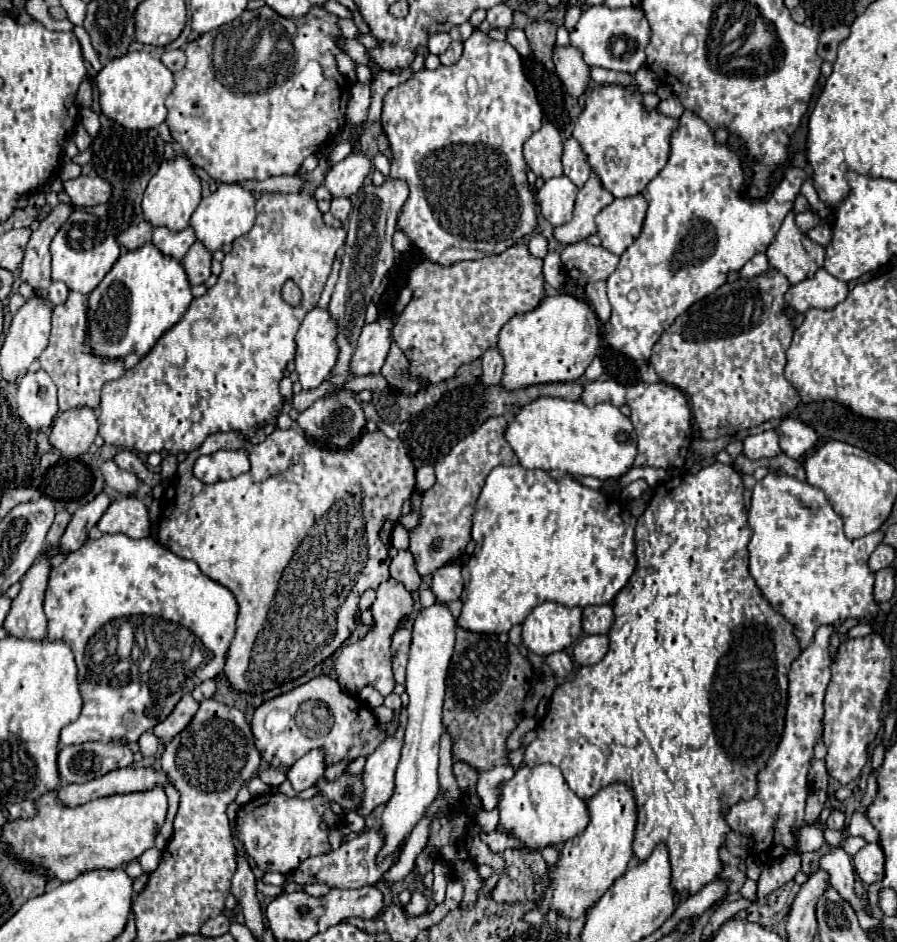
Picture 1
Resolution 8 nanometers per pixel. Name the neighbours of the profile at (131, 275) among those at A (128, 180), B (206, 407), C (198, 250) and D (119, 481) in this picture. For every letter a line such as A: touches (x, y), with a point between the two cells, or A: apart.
A: touches (137, 248)
B: touches (169, 328)
C: touches (185, 273)
D: apart

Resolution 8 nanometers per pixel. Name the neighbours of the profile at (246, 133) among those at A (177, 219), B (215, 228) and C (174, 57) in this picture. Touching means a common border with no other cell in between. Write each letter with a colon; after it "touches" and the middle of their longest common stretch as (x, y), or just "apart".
A: touches (188, 158)
B: touches (227, 183)
C: touches (185, 61)

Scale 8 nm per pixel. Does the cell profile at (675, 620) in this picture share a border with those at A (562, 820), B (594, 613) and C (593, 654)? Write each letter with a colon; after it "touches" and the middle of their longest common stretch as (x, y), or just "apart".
A: touches (561, 773)
B: touches (613, 617)
C: touches (603, 656)

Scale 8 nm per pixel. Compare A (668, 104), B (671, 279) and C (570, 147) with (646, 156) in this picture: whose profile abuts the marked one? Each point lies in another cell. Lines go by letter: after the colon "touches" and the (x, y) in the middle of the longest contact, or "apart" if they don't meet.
A: touches (665, 115)
B: touches (667, 158)
C: touches (583, 151)

